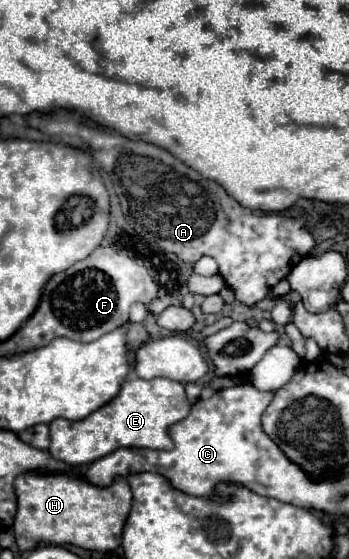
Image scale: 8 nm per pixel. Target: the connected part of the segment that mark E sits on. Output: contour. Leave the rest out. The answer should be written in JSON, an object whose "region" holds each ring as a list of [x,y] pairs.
{"region":[[[131,378],[121,384],[121,390],[113,400],[97,408],[87,418],[77,422],[67,422],[65,418],[53,420],[49,424],[51,430],[49,454],[55,460],[61,460],[69,466],[83,466],[119,448],[169,450],[173,448],[169,430],[173,424],[181,422],[189,414],[189,410],[191,404],[187,402],[185,386],[181,382],[169,378],[153,378],[153,380]]]}

